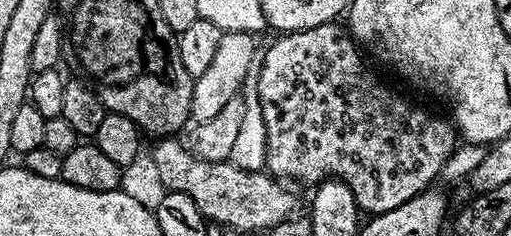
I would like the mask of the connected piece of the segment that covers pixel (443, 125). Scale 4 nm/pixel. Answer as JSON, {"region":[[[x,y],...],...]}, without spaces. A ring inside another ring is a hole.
{"region":[[[331,23],[275,38],[263,59],[261,56],[258,69],[258,102],[266,132],[266,169],[273,176],[291,177],[309,187],[326,178],[338,178],[351,189],[359,210],[367,209],[370,215],[408,203],[408,199],[439,180],[446,160],[456,148],[455,126],[447,118],[446,122],[389,89],[366,66],[363,50],[343,26],[341,29],[338,23]]]}

